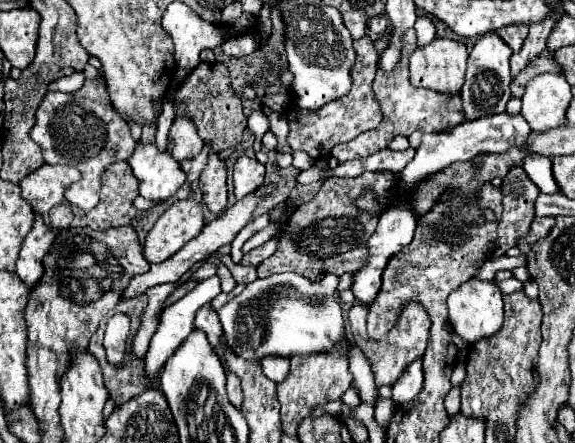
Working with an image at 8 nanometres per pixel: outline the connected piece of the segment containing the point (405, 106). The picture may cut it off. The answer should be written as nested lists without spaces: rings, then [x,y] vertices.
[[[408,29],[404,35],[404,57],[400,61],[400,65],[392,71],[392,73],[380,73],[376,71],[376,79],[374,79],[374,95],[380,103],[382,109],[382,123],[372,129],[366,131],[362,135],[358,135],[356,139],[348,141],[348,143],[340,143],[336,147],[332,147],[332,155],[340,161],[352,161],[352,159],[364,159],[376,151],[382,151],[388,147],[388,143],[396,137],[396,135],[404,135],[410,137],[410,133],[414,129],[422,129],[424,133],[436,133],[436,131],[444,131],[448,127],[460,125],[464,121],[462,115],[462,97],[460,95],[442,95],[438,91],[430,91],[430,89],[416,89],[410,85],[410,71],[408,71],[408,59],[410,55],[416,51],[416,31]]]

